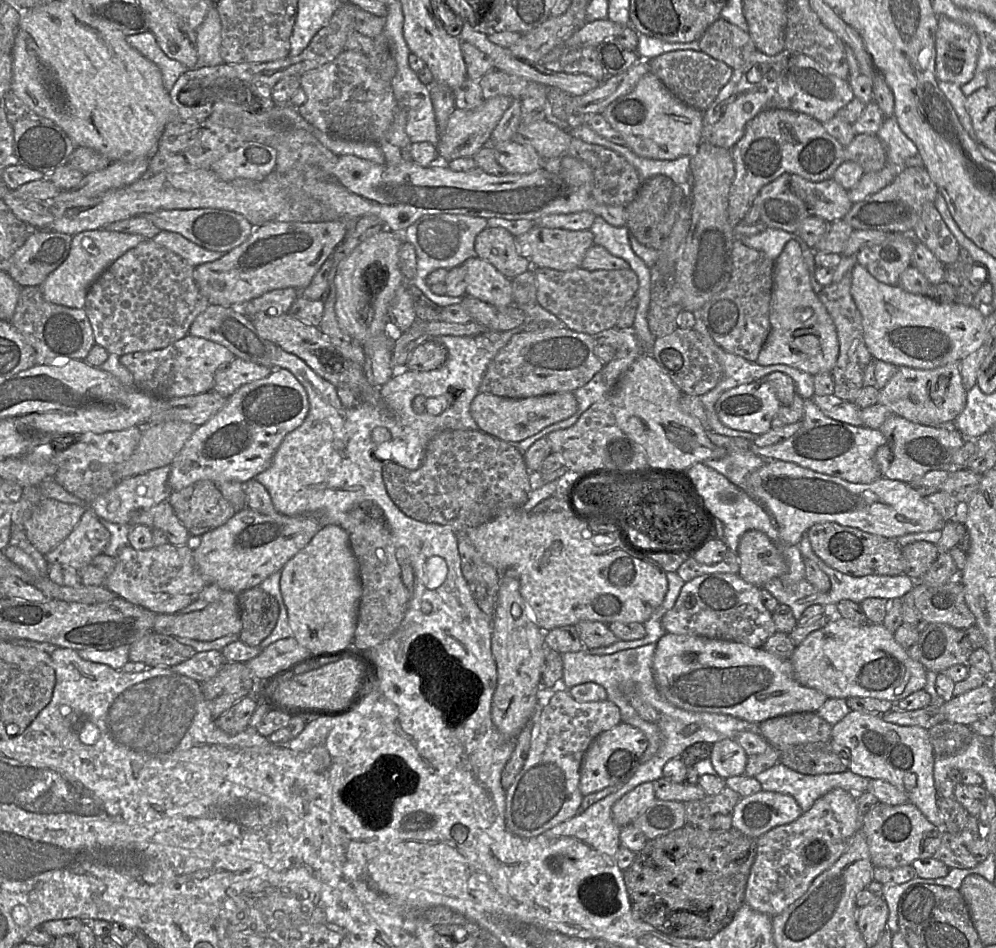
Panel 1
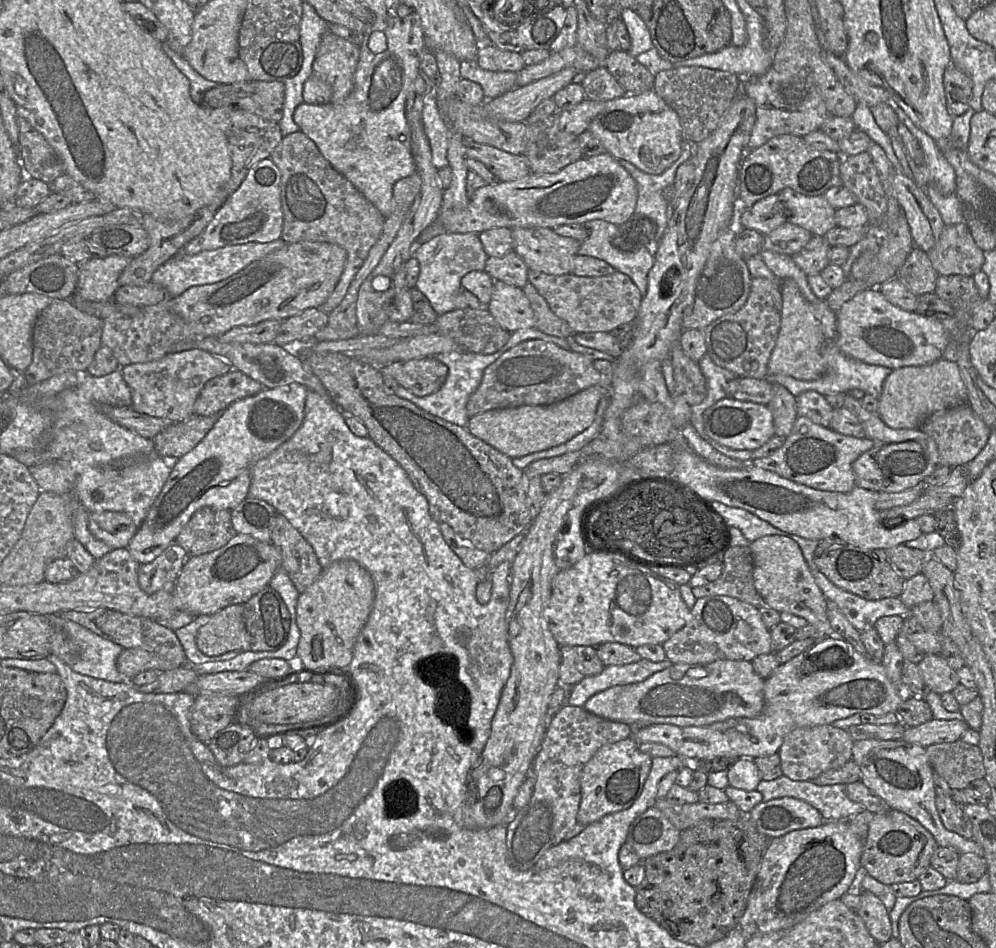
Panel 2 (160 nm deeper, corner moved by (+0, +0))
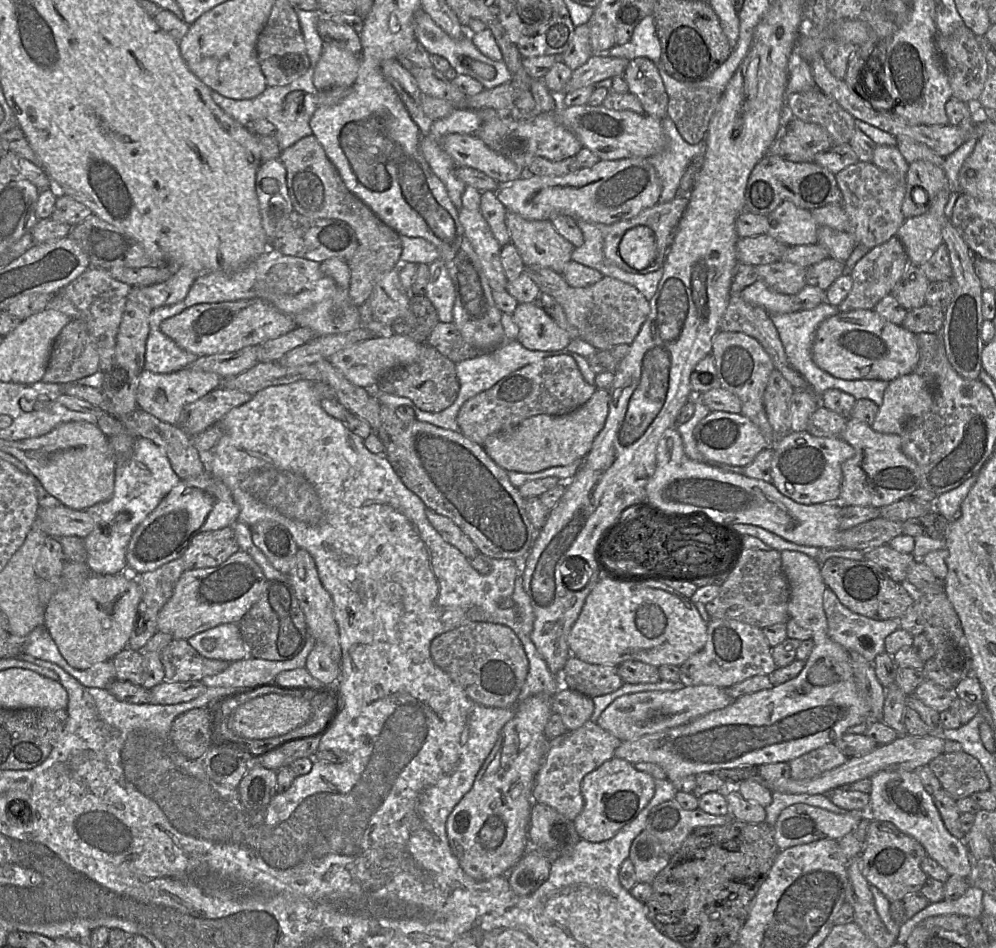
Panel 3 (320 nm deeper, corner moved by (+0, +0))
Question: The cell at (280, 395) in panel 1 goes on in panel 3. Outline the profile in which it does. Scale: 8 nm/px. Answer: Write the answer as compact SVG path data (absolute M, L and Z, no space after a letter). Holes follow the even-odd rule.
M209 472L191 480L181 480L132 534L126 550L127 570L130 574L141 574L156 570L172 560L181 558L194 536L201 532L233 526L238 521L238 515L239 507L235 503L229 488Z

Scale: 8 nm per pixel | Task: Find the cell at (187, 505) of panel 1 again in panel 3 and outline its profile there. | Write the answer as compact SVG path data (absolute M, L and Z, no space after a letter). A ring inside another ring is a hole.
M232 526L201 532L182 555L184 571L218 566L239 549Z

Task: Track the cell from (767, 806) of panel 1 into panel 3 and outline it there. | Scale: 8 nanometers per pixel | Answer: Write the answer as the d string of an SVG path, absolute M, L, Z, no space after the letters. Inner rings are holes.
M792 804L782 810L774 823L774 839L780 851L821 839L839 841L845 835L854 832L864 814L868 814L868 811L852 810L845 814L837 814L808 804Z

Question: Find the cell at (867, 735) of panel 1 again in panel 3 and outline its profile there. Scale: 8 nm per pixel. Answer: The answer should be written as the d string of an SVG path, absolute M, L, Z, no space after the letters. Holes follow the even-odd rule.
M882 771L871 779L869 814L872 820L894 824L902 833L917 840L929 858L935 860L949 874L968 879L971 873L967 848L945 827L932 795L922 785L917 771Z

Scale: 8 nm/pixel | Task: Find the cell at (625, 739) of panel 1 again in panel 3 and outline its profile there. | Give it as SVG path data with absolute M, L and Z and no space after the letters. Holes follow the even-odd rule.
M612 757L586 774L581 781L584 806L573 820L580 839L589 842L602 842L614 837L648 804L653 797L654 788L655 779L651 775L636 769L632 763L617 757Z

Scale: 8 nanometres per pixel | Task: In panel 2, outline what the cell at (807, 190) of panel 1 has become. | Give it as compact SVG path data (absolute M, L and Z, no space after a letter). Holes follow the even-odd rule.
M785 188L779 196L787 208L787 220L808 230L812 236L824 236L835 227L836 210L824 195L810 197L791 188Z

